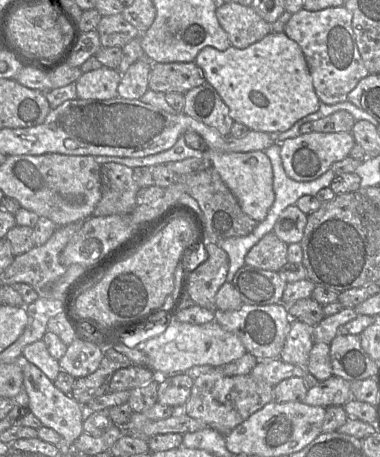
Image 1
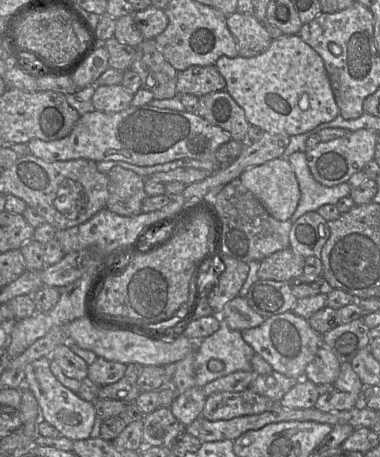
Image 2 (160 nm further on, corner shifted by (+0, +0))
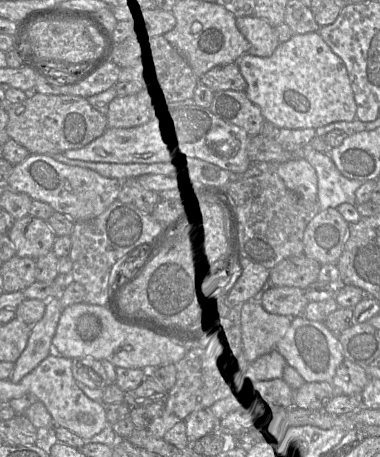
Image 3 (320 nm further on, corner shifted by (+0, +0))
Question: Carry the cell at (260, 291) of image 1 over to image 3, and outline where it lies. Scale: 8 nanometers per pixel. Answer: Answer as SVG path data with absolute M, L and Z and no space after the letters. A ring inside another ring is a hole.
M296 287L270 288L260 302L266 312L290 318L301 316L308 303L304 290Z

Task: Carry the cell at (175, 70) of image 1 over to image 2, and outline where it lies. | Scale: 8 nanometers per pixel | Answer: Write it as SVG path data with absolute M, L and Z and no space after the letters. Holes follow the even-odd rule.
M215 65L192 66L178 72L176 87L178 94L193 94L200 97L225 90L226 81Z

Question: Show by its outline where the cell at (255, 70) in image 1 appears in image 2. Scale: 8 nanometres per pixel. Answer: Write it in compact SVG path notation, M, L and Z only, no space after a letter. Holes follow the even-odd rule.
M299 35L272 40L266 51L252 58L222 56L216 61L215 67L226 81L225 90L244 110L250 125L266 133L299 135L332 121L340 114L322 58Z

